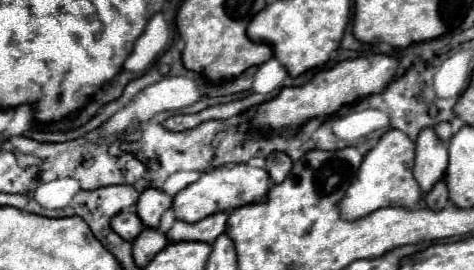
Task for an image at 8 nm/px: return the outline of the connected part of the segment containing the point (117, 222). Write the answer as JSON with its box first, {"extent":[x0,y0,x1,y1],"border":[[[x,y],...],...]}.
{"extent":[112,210,144,242],"border":[[[124,210],[124,212],[116,214],[112,218],[112,228],[118,236],[122,236],[128,242],[132,242],[144,230],[144,226],[142,226],[142,222],[134,210]]]}

